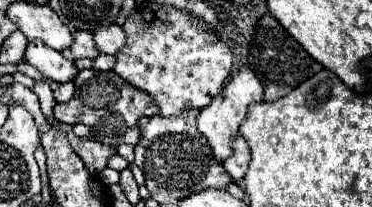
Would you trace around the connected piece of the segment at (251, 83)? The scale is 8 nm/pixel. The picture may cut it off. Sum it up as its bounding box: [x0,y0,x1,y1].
[197,67,263,161]

